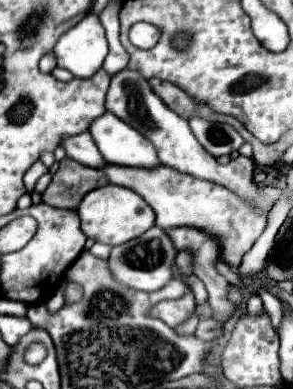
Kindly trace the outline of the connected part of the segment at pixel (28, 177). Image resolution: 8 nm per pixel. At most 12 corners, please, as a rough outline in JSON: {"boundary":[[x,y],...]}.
{"boundary":[[40,161],[26,171],[24,185],[32,191],[46,167]]}

